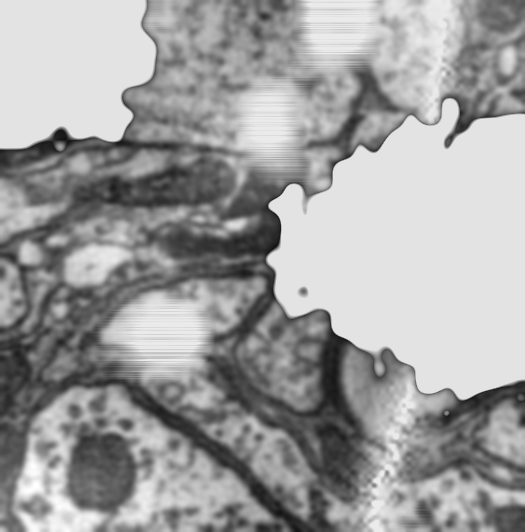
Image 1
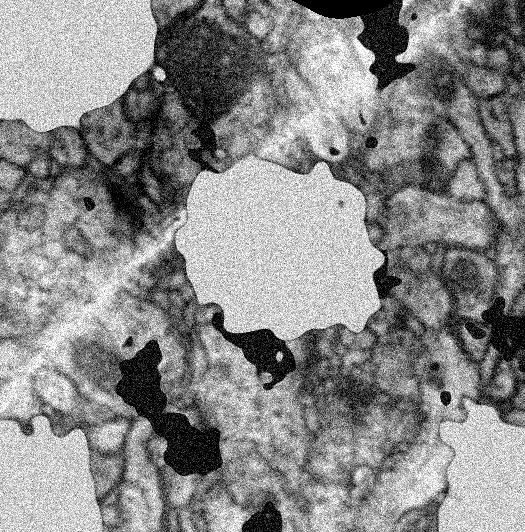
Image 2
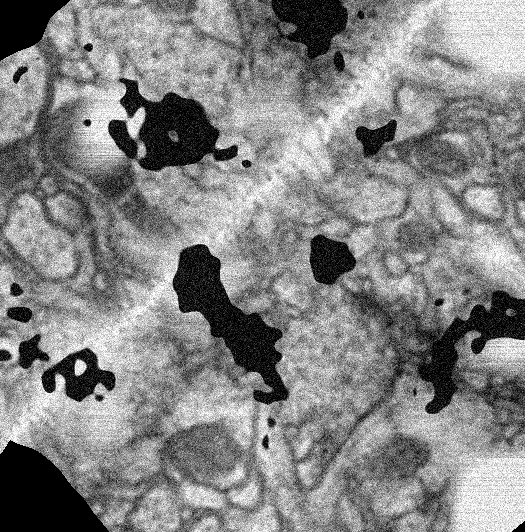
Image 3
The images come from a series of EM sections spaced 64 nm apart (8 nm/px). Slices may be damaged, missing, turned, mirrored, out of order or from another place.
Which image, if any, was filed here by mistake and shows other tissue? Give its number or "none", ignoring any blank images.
1

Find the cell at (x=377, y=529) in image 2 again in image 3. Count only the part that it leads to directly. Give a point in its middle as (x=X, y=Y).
(x=496, y=257)

